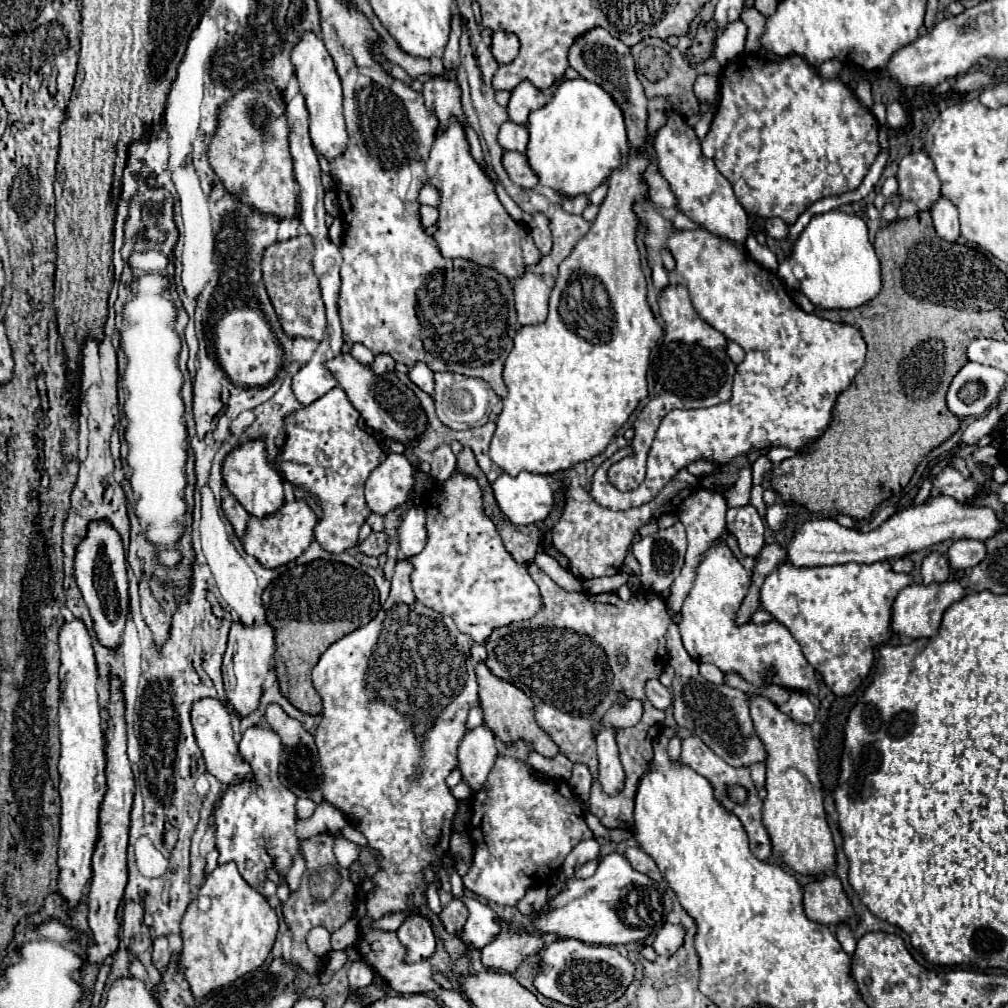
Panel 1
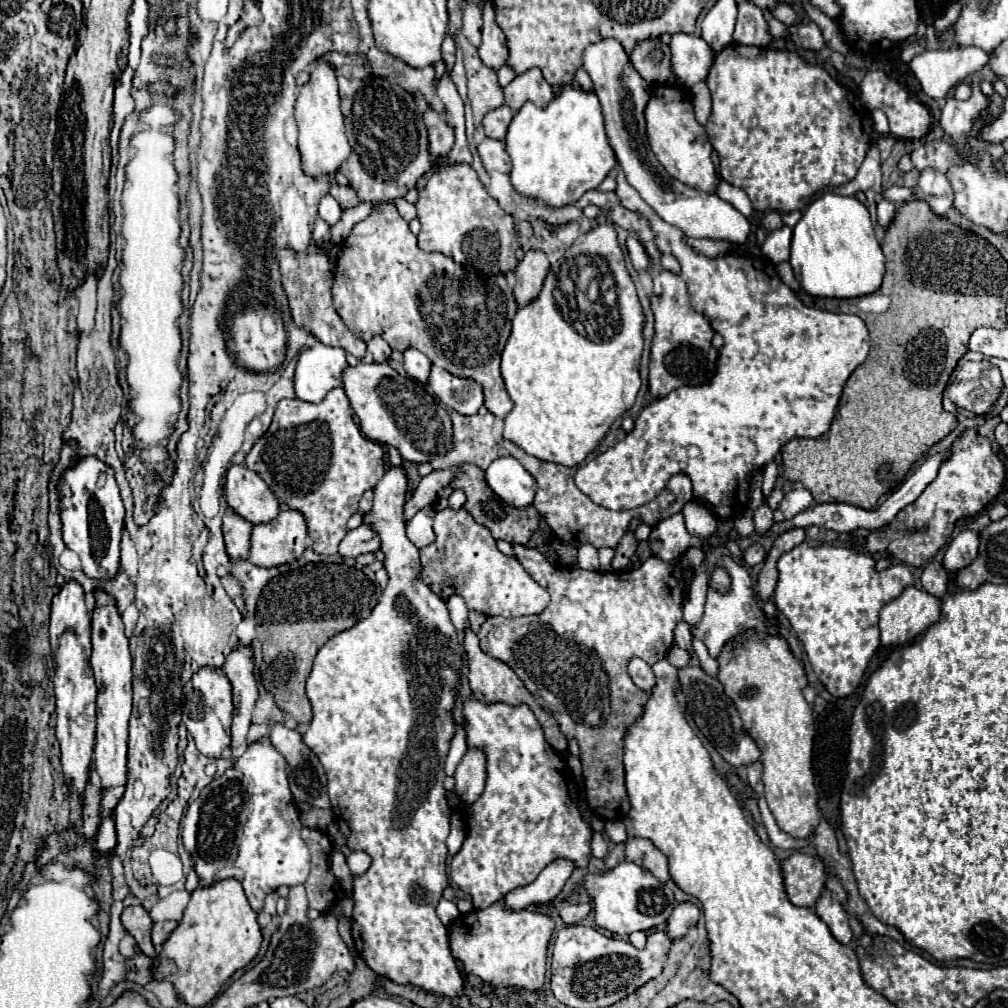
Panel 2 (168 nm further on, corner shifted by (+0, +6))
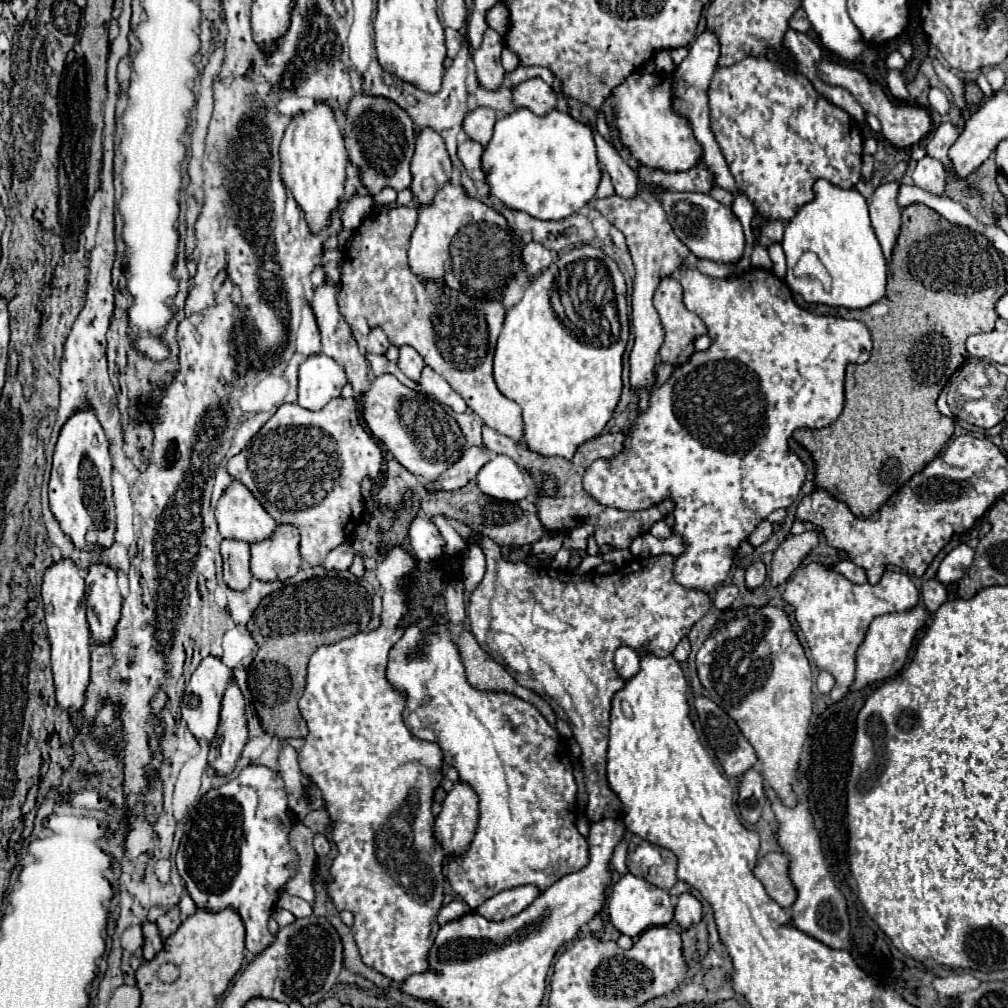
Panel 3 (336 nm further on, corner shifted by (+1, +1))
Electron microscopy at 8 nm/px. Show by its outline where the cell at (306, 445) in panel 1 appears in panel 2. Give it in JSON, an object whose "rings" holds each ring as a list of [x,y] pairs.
{"rings":[[[335,387],[325,395],[321,403],[283,399],[275,409],[269,431],[253,445],[245,459],[245,465],[265,479],[265,483],[273,489],[275,497],[281,503],[287,503],[291,509],[297,509],[305,515],[315,553],[333,555],[337,553],[339,543],[347,535],[347,521],[353,513],[357,513],[361,495],[373,489],[373,485],[383,477],[385,453],[377,441],[369,441],[361,433],[359,425],[353,419],[353,409],[343,387]]]}

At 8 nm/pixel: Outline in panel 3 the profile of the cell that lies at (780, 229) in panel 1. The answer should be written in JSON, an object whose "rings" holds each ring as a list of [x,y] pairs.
{"rings":[[[772,220],[772,222],[766,222],[766,226],[762,228],[758,244],[764,246],[764,248],[768,248],[774,242],[782,242],[782,236],[784,236],[784,222]]]}

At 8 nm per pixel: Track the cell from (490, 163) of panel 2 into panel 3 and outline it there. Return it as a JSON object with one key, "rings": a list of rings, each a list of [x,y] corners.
{"rings":[[[466,140],[458,144],[458,158],[472,180],[484,180],[484,172],[480,170],[480,150],[484,150],[482,144],[474,140]]]}

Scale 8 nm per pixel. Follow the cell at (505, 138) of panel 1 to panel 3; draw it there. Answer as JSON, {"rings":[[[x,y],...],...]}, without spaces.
{"rings":[[[476,108],[476,110],[470,110],[464,120],[462,120],[462,128],[464,132],[480,142],[482,146],[488,144],[488,138],[492,138],[492,126],[496,122],[496,114],[488,108]]]}

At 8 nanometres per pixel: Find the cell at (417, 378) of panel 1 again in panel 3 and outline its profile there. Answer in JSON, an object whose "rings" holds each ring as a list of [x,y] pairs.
{"rings":[[[402,346],[400,356],[398,356],[398,366],[410,380],[418,382],[422,368],[424,368],[424,360],[420,358],[420,354],[412,346]]]}

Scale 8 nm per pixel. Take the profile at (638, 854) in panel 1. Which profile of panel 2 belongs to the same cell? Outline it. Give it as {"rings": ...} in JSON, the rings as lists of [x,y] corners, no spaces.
{"rings":[[[629,837],[625,845],[627,845],[627,851],[625,851],[627,861],[633,861],[635,865],[641,865],[643,869],[649,869],[659,881],[665,881],[665,883],[669,881],[667,857],[649,839]]]}

